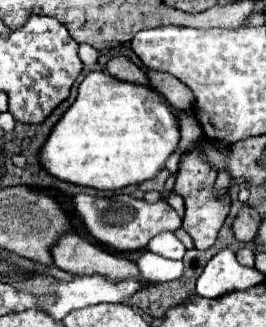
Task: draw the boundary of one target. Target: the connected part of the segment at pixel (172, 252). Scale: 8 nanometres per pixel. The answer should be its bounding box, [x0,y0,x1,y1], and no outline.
[147,232,187,260]

